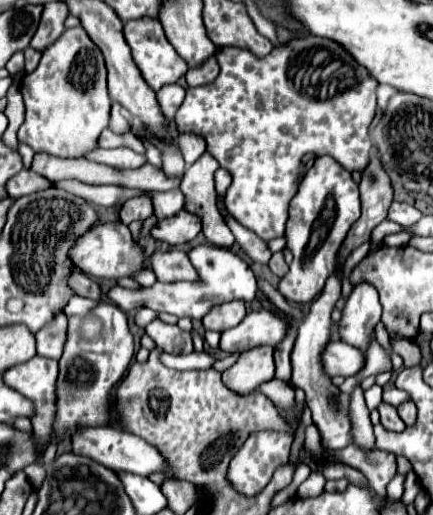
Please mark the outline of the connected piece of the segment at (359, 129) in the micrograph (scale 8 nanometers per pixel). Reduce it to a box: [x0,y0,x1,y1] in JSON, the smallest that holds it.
[175,37,377,241]

